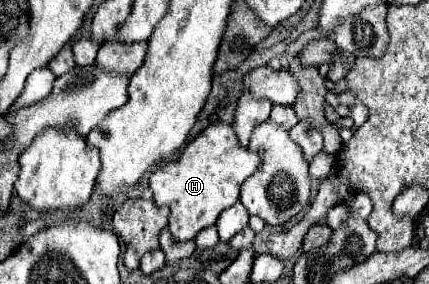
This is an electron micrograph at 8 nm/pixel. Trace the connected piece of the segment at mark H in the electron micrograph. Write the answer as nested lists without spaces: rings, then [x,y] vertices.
[[[208,125],[192,143],[188,143],[176,161],[160,163],[150,175],[154,203],[170,207],[170,233],[178,241],[190,241],[202,229],[214,225],[224,209],[240,201],[240,187],[258,169],[258,165],[258,153],[244,149],[238,143],[232,125]]]

